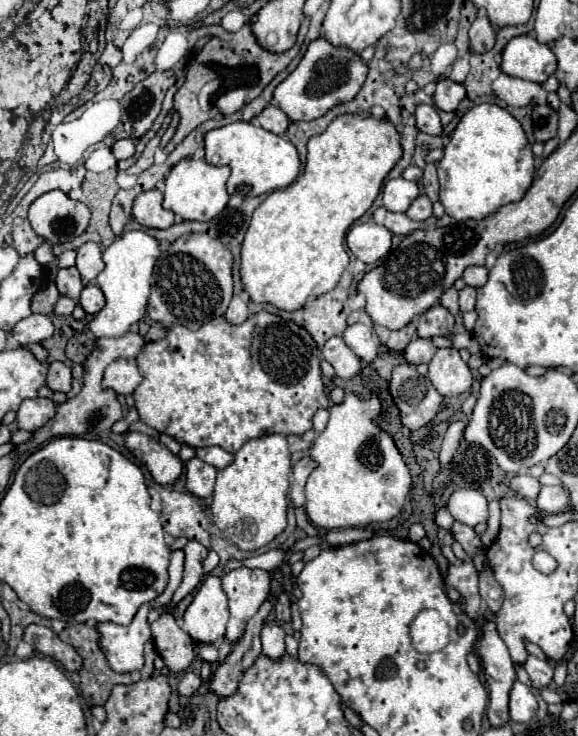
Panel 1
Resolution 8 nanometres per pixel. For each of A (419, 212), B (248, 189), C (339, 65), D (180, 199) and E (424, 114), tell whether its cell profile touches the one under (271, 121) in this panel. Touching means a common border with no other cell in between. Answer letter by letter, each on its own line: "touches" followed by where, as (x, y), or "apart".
A: apart
B: touches (268, 129)
C: touches (282, 110)
D: apart
E: apart

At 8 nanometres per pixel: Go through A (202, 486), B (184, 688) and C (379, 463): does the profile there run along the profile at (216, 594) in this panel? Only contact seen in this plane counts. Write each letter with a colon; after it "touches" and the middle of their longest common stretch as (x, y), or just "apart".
A: apart
B: apart
C: apart

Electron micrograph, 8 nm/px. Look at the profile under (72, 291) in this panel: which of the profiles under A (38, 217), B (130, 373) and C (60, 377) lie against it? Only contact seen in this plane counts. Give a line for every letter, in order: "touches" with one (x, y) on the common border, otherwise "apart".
A: apart
B: apart
C: apart

